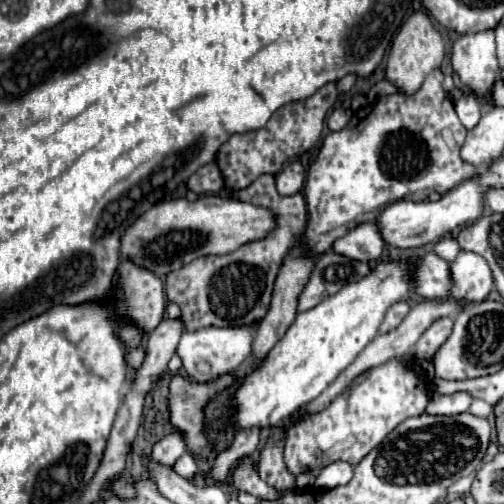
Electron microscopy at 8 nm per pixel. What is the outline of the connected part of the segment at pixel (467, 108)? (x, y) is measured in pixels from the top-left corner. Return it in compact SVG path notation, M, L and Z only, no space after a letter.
M462 95L458 101L454 101L454 105L462 125L466 129L474 129L482 117L482 105L478 103L478 99L474 95Z

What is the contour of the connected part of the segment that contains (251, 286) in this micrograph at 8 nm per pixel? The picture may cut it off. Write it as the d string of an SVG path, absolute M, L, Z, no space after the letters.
M272 175L258 177L252 185L244 187L244 189L238 189L238 191L232 191L232 195L234 195L234 199L240 199L244 203L252 203L252 205L258 205L258 207L264 207L264 209L272 211L276 227L266 237L262 237L258 241L250 241L250 243L238 247L236 251L232 251L228 255L200 257L200 259L194 259L192 263L184 265L182 269L168 273L168 277L166 277L166 297L168 297L168 301L180 305L182 321L186 325L186 331L196 331L196 329L202 329L202 327L244 327L244 325L252 325L252 321L260 323L264 313L268 311L274 279L276 279L276 273L280 269L282 257L294 245L294 237L302 235L302 231L304 231L306 201L304 201L302 193L294 193L294 195L288 195L288 197L280 195L276 191L276 183L274 183Z

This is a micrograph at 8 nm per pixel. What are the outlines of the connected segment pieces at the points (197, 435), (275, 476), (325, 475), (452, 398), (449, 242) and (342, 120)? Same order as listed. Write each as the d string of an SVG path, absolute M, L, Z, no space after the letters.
M174 375L170 379L170 421L172 425L182 431L186 447L200 457L208 457L210 449L206 445L206 439L202 435L204 431L204 405L210 397L214 397L218 391L234 385L234 379L230 375L222 375L216 381L210 383L194 383L180 375Z
M274 429L268 437L266 447L260 453L258 473L262 481L270 481L270 485L280 489L290 489L294 485L294 475L286 469L282 461L282 449L284 449L284 431Z
M336 461L336 463L332 463L320 471L314 487L316 489L334 489L334 487L346 485L352 479L352 473L354 473L354 467L350 463Z
M454 393L454 395L434 395L426 407L428 415L460 415L466 413L472 403L468 393Z
M440 239L436 245L434 245L434 253L438 257L442 257L444 261L452 261L456 255L458 255L460 247L456 243L456 239Z
M334 109L328 117L328 127L330 131L340 131L344 125L348 123L348 117L346 117L346 111L344 109Z

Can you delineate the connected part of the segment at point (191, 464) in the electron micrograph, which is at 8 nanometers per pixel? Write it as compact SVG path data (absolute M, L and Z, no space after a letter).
M186 451L178 461L176 461L176 465L172 465L174 467L174 471L180 475L180 477L186 477L186 479L190 479L190 477L194 477L194 473L196 473L196 461L194 461L194 457Z

